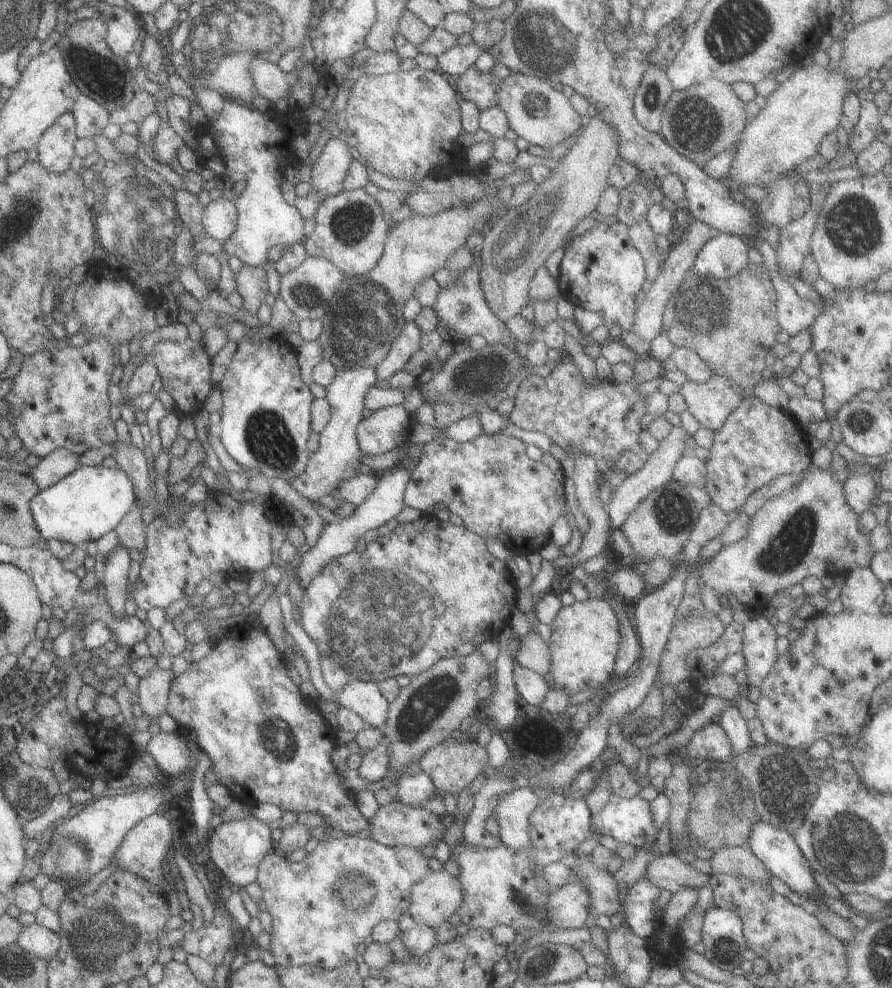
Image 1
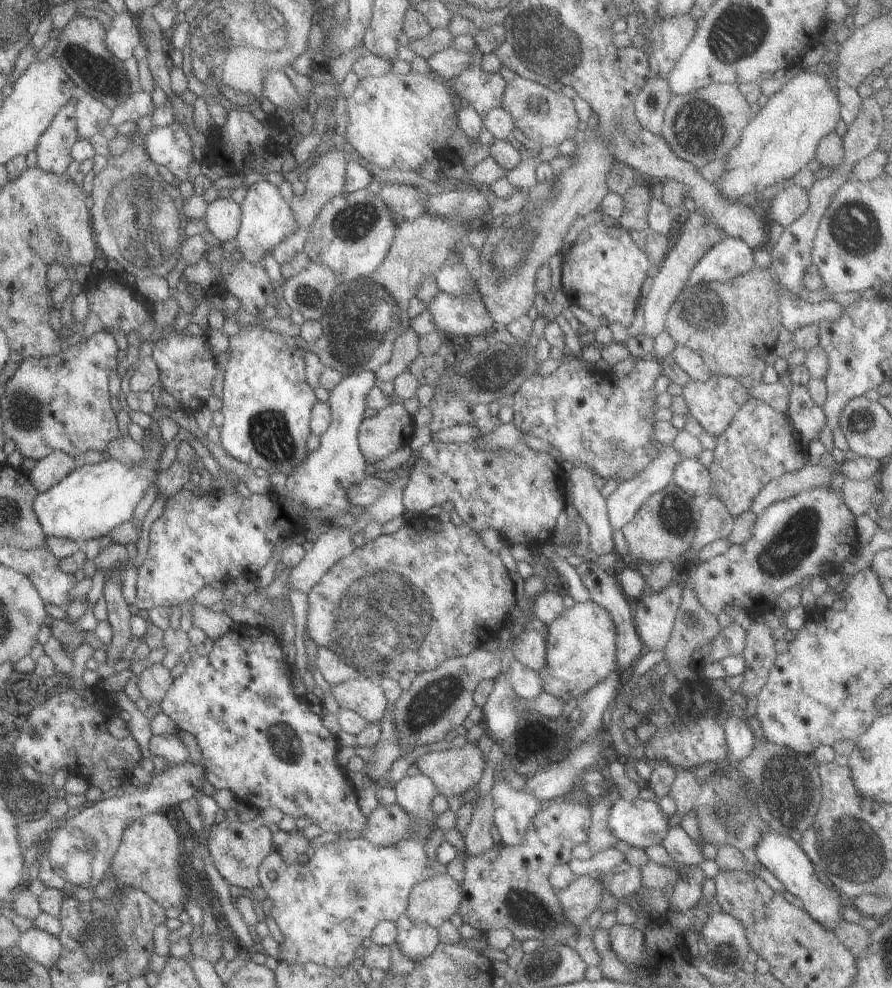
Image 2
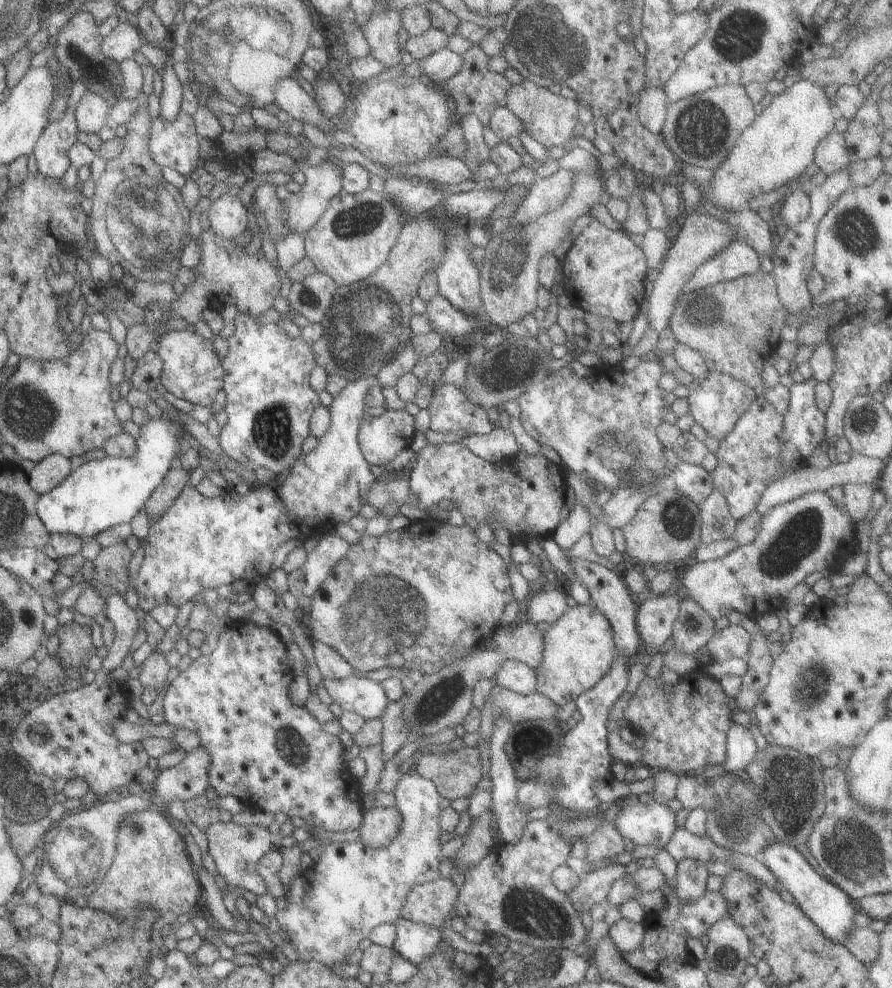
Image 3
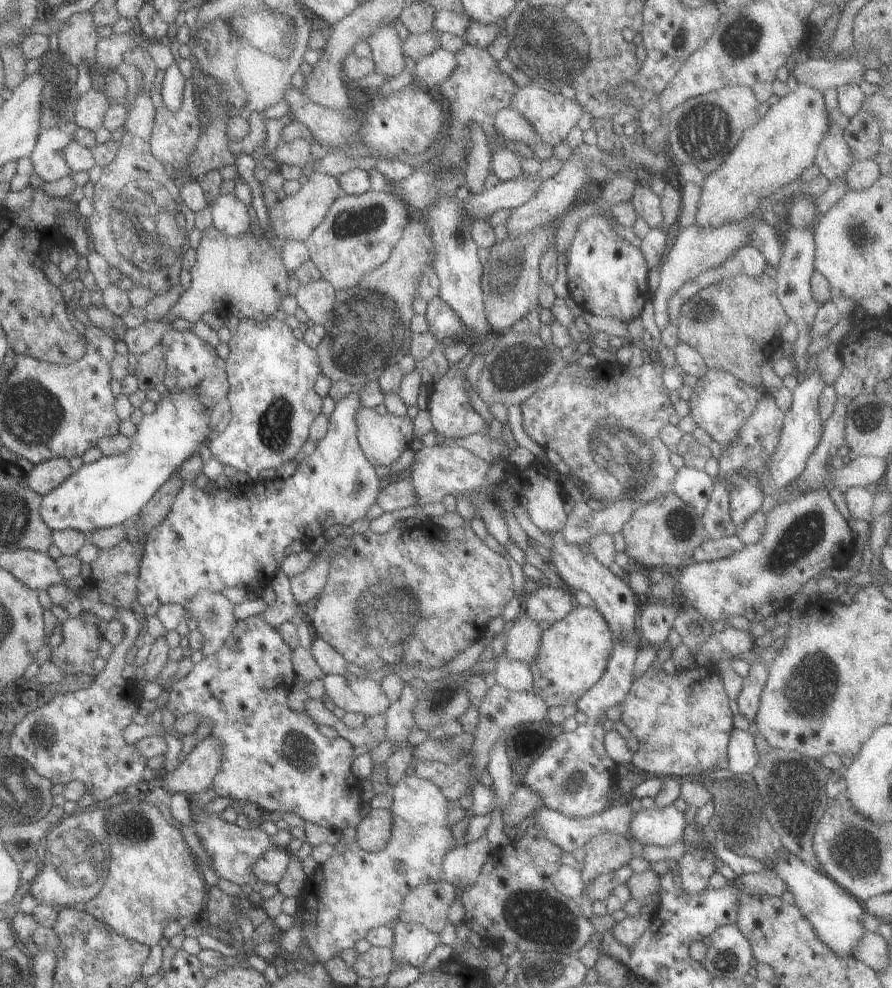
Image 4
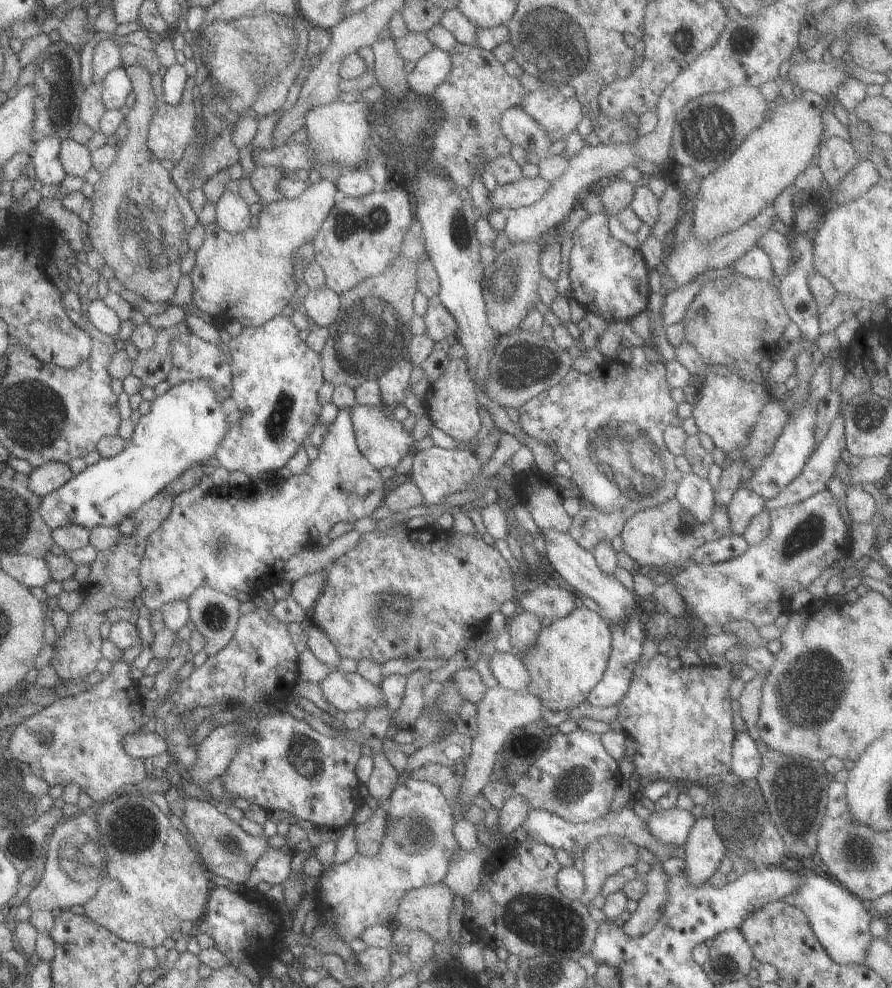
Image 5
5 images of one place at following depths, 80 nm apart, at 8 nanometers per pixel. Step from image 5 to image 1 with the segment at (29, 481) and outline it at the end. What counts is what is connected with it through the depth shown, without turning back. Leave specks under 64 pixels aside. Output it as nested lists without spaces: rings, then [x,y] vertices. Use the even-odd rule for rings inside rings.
[[[57,447],[39,459],[28,475],[39,490],[46,489],[80,466],[78,457],[64,447]]]

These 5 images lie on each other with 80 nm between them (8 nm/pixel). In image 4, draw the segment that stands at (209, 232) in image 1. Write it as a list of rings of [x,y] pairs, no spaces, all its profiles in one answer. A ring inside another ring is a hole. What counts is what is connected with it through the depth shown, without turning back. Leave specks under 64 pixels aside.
[[[232,193],[219,195],[213,202],[209,203],[211,208],[211,226],[218,233],[228,237],[240,237],[249,232],[252,216],[247,212],[245,206]]]

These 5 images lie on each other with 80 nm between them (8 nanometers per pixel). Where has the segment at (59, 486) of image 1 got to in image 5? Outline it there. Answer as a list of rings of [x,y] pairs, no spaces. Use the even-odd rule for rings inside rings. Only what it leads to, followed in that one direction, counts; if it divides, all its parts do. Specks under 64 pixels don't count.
[[[205,381],[182,382],[179,385],[173,385],[152,400],[147,413],[141,415],[137,424],[134,425],[132,434],[121,452],[112,457],[101,457],[95,464],[87,465],[82,472],[73,475],[65,484],[47,496],[41,497],[38,504],[39,516],[51,531],[68,524],[82,526],[87,530],[97,525],[117,526],[144,502],[164,490],[184,470],[195,465],[206,467],[212,463],[214,450],[219,446],[230,426],[227,423],[227,415],[221,408],[222,401]]]

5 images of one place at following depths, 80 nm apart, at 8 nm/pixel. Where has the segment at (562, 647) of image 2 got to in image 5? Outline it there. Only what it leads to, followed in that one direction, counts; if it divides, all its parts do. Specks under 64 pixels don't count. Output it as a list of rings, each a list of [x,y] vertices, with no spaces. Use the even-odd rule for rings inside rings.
[[[575,607],[569,614],[551,621],[542,628],[536,636],[530,649],[521,656],[529,680],[523,690],[539,699],[543,709],[565,711],[584,702],[589,689],[601,678],[610,653],[610,628],[606,620],[599,613],[587,607]]]

